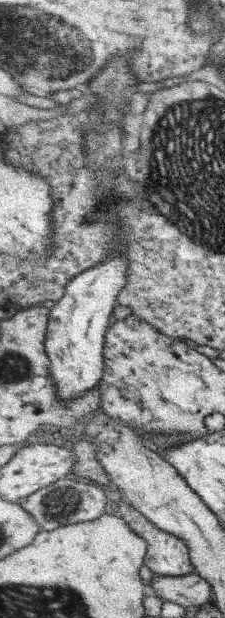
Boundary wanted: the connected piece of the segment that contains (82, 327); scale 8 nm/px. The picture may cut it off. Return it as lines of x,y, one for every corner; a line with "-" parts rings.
114,253
107,256
106,262
102,262
100,266
90,268
88,272
70,280
65,288
64,296
51,308
45,345
48,356
51,358
50,370
57,384
57,396
65,403
69,403
83,392
91,391
101,384
106,368
105,343
108,329
111,327
108,322
112,318
112,313
115,312
121,291
129,283
126,276
128,259
126,253

